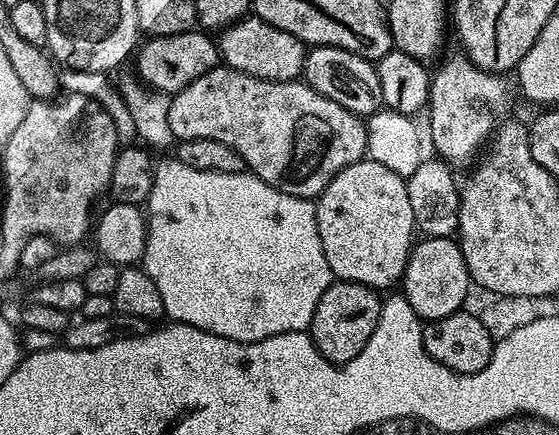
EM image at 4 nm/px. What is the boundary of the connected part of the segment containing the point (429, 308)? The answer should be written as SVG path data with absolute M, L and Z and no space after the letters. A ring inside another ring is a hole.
M421 237L408 254L408 263L402 279L404 299L414 308L422 320L431 320L450 316L465 305L468 298L468 265L460 251L459 241L455 237Z

